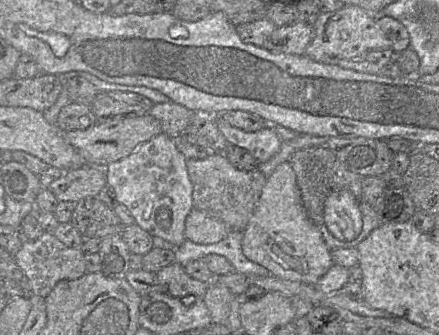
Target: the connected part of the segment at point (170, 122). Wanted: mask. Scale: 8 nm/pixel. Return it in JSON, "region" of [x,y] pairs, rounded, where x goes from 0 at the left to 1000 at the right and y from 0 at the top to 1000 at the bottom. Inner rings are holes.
{"region":[[[390,301],[349,310],[339,340],[364,361],[371,397],[387,409],[415,403],[446,346],[444,334]]]}

